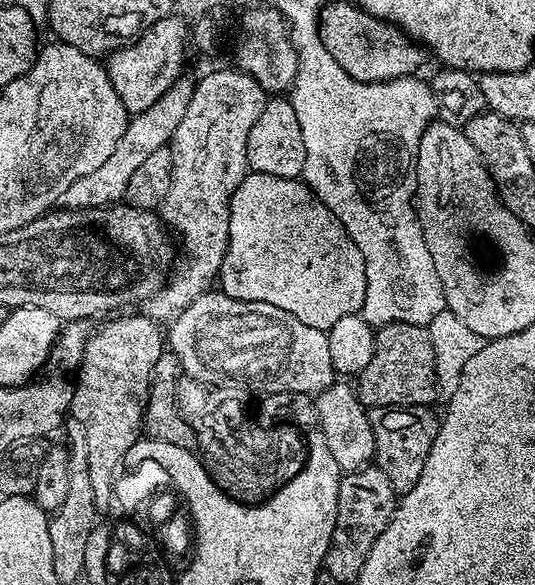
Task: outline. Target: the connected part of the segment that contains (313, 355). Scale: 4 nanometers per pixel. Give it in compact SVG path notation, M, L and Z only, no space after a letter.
M209 291L194 299L166 329L166 345L178 359L183 376L200 385L213 385L216 389L241 389L244 393L310 393L319 395L332 386L337 376L330 359L330 343L325 330L309 327L294 315L270 303L243 301L223 291Z

